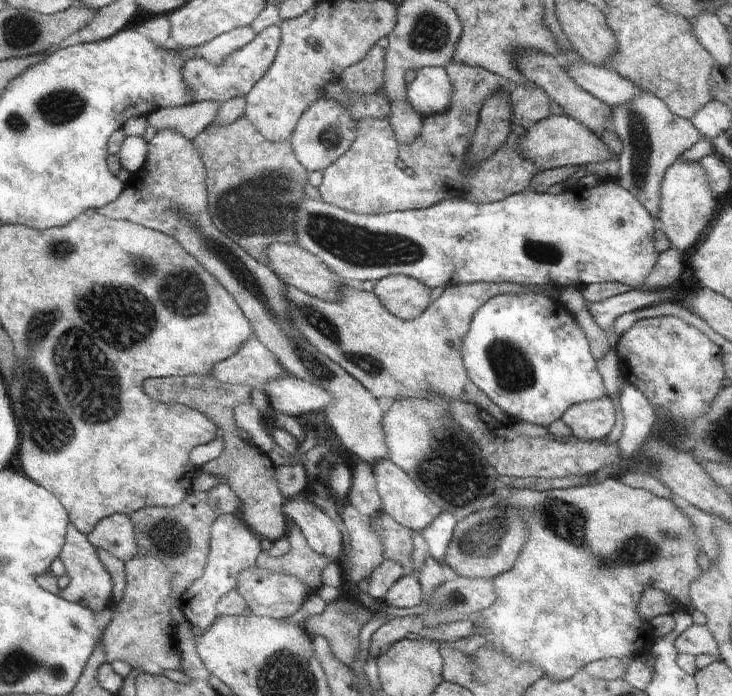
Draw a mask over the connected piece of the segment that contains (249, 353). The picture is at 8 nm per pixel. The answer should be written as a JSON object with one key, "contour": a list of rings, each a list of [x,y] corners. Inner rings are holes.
{"contour":[[[254,334],[234,356],[212,366],[210,374],[221,383],[246,385],[260,390],[274,378],[290,376]]]}

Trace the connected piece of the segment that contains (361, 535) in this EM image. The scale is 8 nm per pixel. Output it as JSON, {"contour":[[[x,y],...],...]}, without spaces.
{"contour":[[[346,506],[340,517],[348,530],[351,545],[350,553],[347,553],[350,558],[346,565],[344,562],[343,572],[349,574],[347,578],[357,585],[362,580],[368,580],[374,569],[385,559],[382,542],[370,526],[370,517],[354,506]]]}

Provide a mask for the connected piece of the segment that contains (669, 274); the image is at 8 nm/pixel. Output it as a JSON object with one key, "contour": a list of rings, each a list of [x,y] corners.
{"contour":[[[670,248],[666,252],[659,253],[656,266],[648,274],[642,290],[654,292],[654,290],[664,290],[674,285],[674,282],[680,278],[680,264],[686,254],[678,252],[676,248]]]}

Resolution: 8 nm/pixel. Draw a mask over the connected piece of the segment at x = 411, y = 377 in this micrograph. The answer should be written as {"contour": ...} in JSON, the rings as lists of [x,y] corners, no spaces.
{"contour":[[[508,283],[460,284],[446,287],[444,292],[414,320],[402,320],[388,312],[372,292],[362,291],[357,284],[338,288],[338,300],[328,302],[286,285],[292,322],[306,332],[306,340],[324,356],[340,365],[374,398],[416,400],[434,390],[436,396],[462,400],[485,410],[490,416],[508,425],[514,422],[468,378],[462,364],[460,348],[474,313],[487,300],[500,294],[532,292],[526,287]]]}

